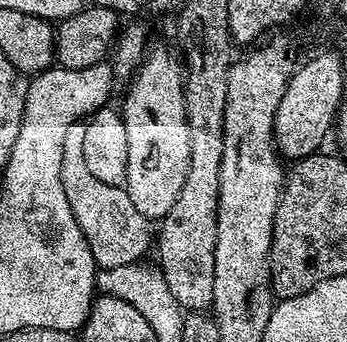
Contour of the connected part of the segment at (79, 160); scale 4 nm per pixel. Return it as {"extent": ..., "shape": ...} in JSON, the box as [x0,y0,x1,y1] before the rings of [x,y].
{"extent":[60,123,152,270],"shape":[[[72,123],[64,138],[64,160],[60,163],[60,183],[64,183],[64,195],[68,195],[68,207],[88,239],[92,259],[99,270],[123,267],[125,264],[141,262],[146,252],[152,249],[151,218],[140,215],[132,199],[120,185],[109,185],[95,179],[84,160],[84,124]]]}

